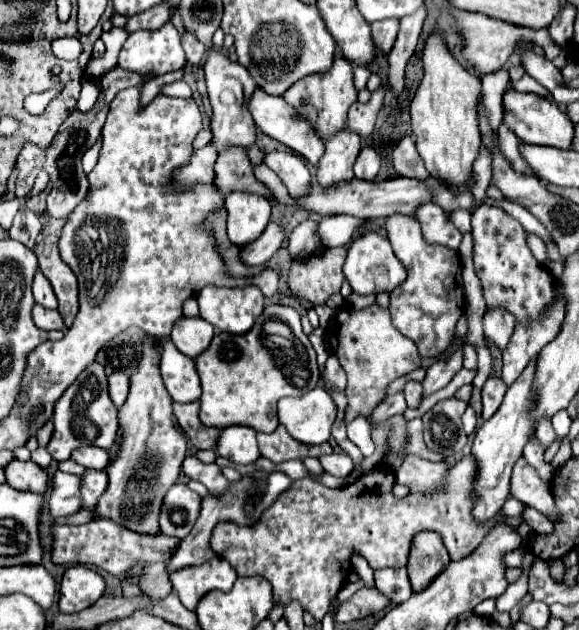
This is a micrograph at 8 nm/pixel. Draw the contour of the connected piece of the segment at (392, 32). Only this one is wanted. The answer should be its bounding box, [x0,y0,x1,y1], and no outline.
[371,18,399,54]

